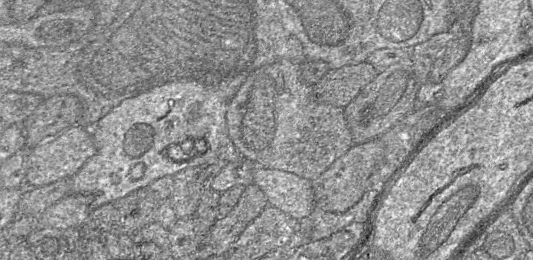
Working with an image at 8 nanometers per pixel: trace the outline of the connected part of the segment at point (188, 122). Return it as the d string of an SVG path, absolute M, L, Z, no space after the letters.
M190 78L162 83L123 101L91 128L97 151L70 177L69 194L93 195L91 212L103 204L147 187L161 177L173 176L188 168L224 165L244 159L228 135L225 115L229 101L230 99L219 94L212 84Z

